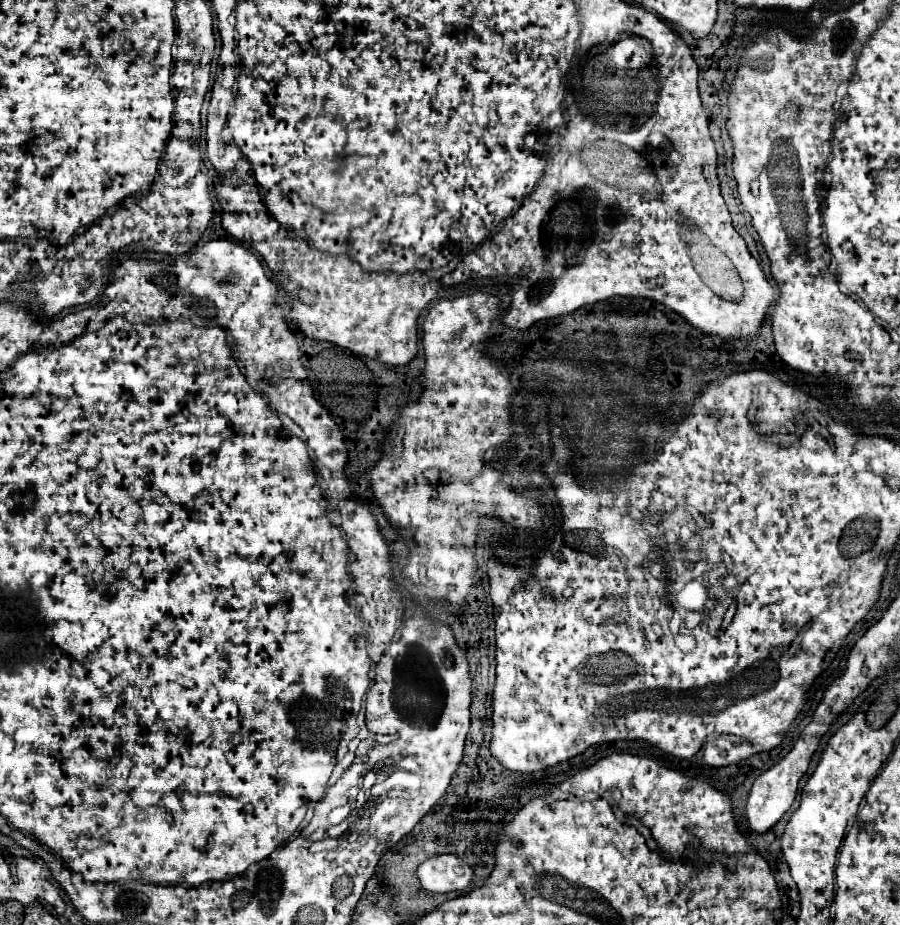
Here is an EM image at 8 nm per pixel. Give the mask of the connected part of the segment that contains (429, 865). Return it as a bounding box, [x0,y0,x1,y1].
[417,855,473,893]

